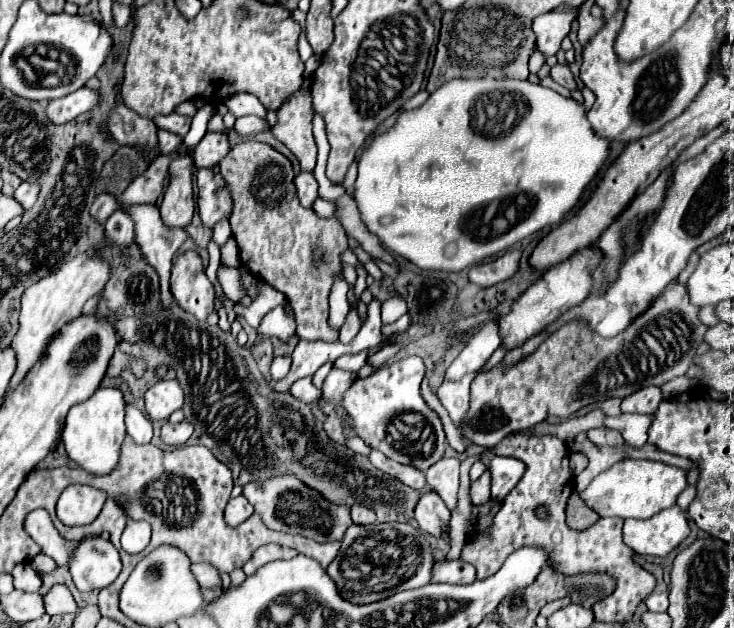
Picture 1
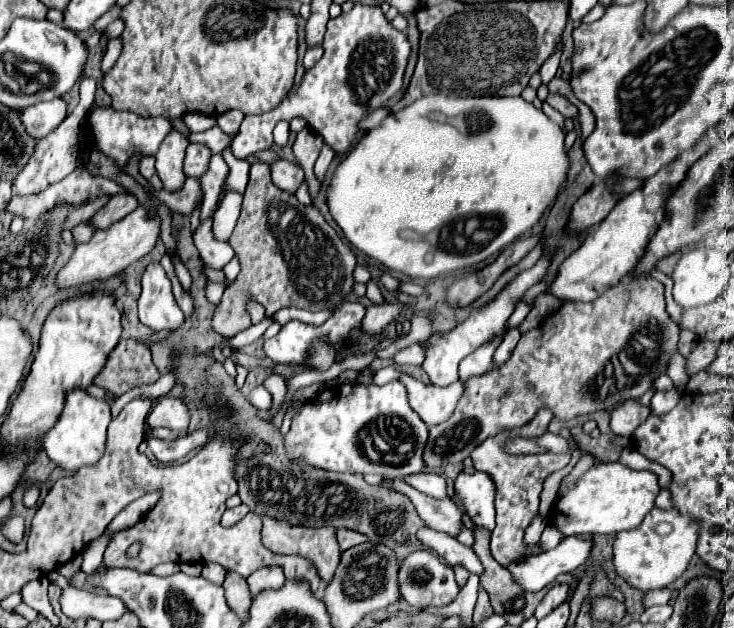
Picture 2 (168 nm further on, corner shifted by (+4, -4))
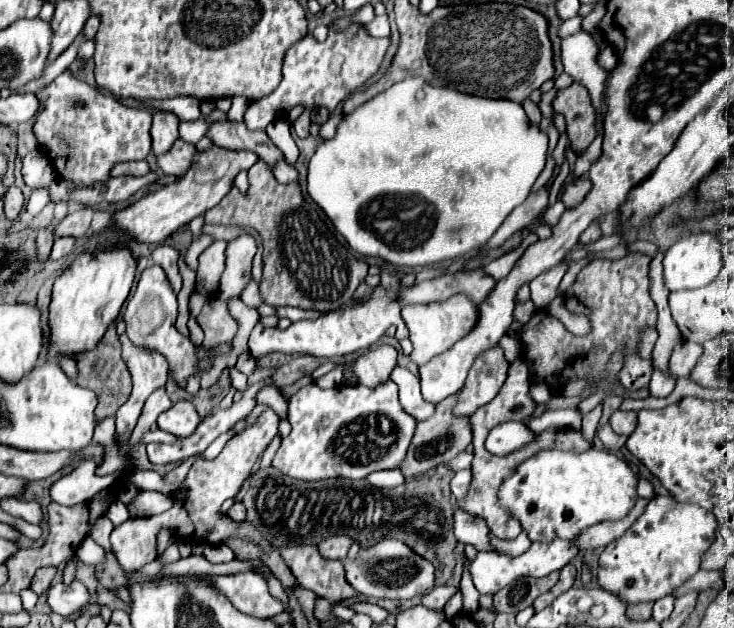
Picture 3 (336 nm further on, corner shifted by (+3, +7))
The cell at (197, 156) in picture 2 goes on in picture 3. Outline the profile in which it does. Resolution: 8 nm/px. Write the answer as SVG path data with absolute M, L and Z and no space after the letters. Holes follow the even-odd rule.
M177 139L175 145L169 149L169 153L163 153L161 157L157 157L157 167L163 175L181 177L189 169L193 155L195 155L195 147L191 143Z

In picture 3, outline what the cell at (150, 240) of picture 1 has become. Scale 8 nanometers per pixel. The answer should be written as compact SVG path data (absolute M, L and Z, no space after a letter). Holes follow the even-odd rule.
M149 265L141 277L139 277L139 283L137 283L137 289L135 289L135 295L129 299L125 311L123 311L123 321L127 325L125 333L129 337L129 341L135 345L135 347L141 347L141 349L147 349L147 351L157 351L161 353L167 363L169 363L169 375L171 375L171 381L175 381L177 387L185 389L187 385L187 379L201 371L201 373L207 373L211 367L213 367L213 361L209 359L201 359L191 343L189 337L183 337L177 329L175 329L175 319L177 319L177 297L163 273L161 267L157 265Z

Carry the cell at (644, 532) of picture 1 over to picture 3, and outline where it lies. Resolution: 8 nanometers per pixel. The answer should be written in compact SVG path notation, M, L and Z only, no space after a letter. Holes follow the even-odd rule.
M653 497L645 513L623 537L609 543L599 555L597 583L625 605L653 603L671 595L701 567L701 557L713 543L717 519L699 505L677 503L673 497Z

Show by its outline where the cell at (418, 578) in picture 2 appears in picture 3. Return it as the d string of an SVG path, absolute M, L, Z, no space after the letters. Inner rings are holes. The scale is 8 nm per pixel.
M383 539L371 547L363 547L361 557L345 557L343 567L349 585L365 597L405 601L423 595L427 589L433 589L435 585L435 567L397 539Z

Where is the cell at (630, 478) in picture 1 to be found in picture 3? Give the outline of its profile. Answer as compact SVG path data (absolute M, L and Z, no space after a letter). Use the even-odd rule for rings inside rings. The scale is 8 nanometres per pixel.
M543 449L515 467L499 491L499 505L509 511L531 541L551 543L555 539L573 541L587 527L625 517L637 501L637 475L625 461L605 449L569 453Z

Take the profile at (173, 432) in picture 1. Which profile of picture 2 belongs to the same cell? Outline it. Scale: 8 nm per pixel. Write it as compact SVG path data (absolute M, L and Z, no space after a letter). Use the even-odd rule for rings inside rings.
M198 430L198 432L192 432L192 434L180 434L174 440L150 438L148 440L148 448L154 452L154 456L162 464L170 464L170 462L176 462L176 460L184 458L190 450L206 444L208 438L210 438L208 430Z

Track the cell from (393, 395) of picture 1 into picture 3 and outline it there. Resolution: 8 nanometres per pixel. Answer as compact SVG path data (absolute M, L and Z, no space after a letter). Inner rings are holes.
M387 381L375 389L365 385L339 385L333 389L321 389L319 385L301 387L295 397L289 399L289 415L291 433L281 439L281 447L273 457L273 467L293 479L303 481L321 481L321 479L365 479L369 473L395 469L407 453L415 431L415 419L407 415L397 399L397 385Z

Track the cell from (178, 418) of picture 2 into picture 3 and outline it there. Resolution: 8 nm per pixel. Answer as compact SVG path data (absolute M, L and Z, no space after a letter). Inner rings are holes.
M189 401L175 403L171 409L161 413L159 419L157 419L159 429L163 429L167 433L173 433L173 435L177 435L181 439L191 437L199 423L201 423L201 417L197 415L195 407Z

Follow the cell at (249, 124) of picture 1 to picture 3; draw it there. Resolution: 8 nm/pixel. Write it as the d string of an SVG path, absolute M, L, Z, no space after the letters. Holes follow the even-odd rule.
M191 121L191 123L181 123L179 125L179 137L185 141L185 143L197 143L199 139L203 139L207 127L205 127L205 121Z

